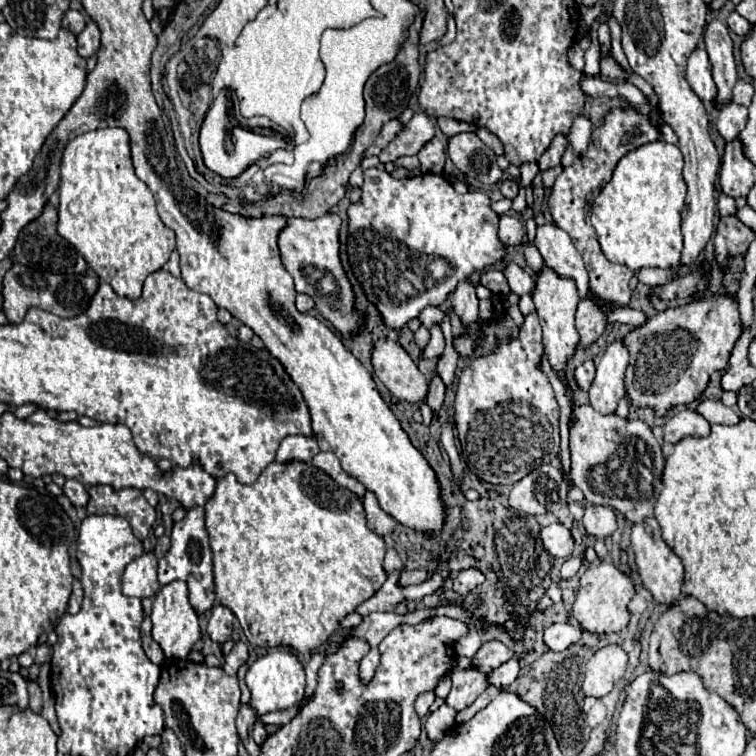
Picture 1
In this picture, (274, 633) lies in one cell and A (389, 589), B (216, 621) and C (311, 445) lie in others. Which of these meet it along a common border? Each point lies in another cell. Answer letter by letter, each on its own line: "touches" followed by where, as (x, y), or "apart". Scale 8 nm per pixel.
A: touches (372, 595)
B: touches (229, 609)
C: touches (293, 460)

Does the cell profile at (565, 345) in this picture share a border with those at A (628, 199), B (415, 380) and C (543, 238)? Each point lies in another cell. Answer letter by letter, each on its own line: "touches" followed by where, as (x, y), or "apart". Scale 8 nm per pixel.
A: apart
B: apart
C: touches (565, 276)

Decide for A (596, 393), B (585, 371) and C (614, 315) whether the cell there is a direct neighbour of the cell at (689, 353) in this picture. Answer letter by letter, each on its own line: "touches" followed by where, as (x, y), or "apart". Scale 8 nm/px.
A: touches (627, 364)
B: apart
C: touches (642, 323)

